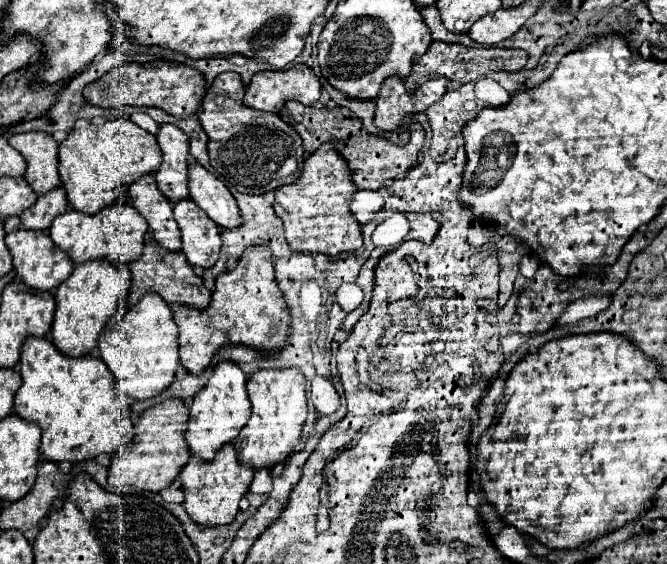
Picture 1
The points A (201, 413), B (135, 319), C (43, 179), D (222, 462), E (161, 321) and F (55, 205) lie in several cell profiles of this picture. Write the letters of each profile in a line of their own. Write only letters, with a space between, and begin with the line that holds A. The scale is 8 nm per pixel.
A
B E
C
D
F

